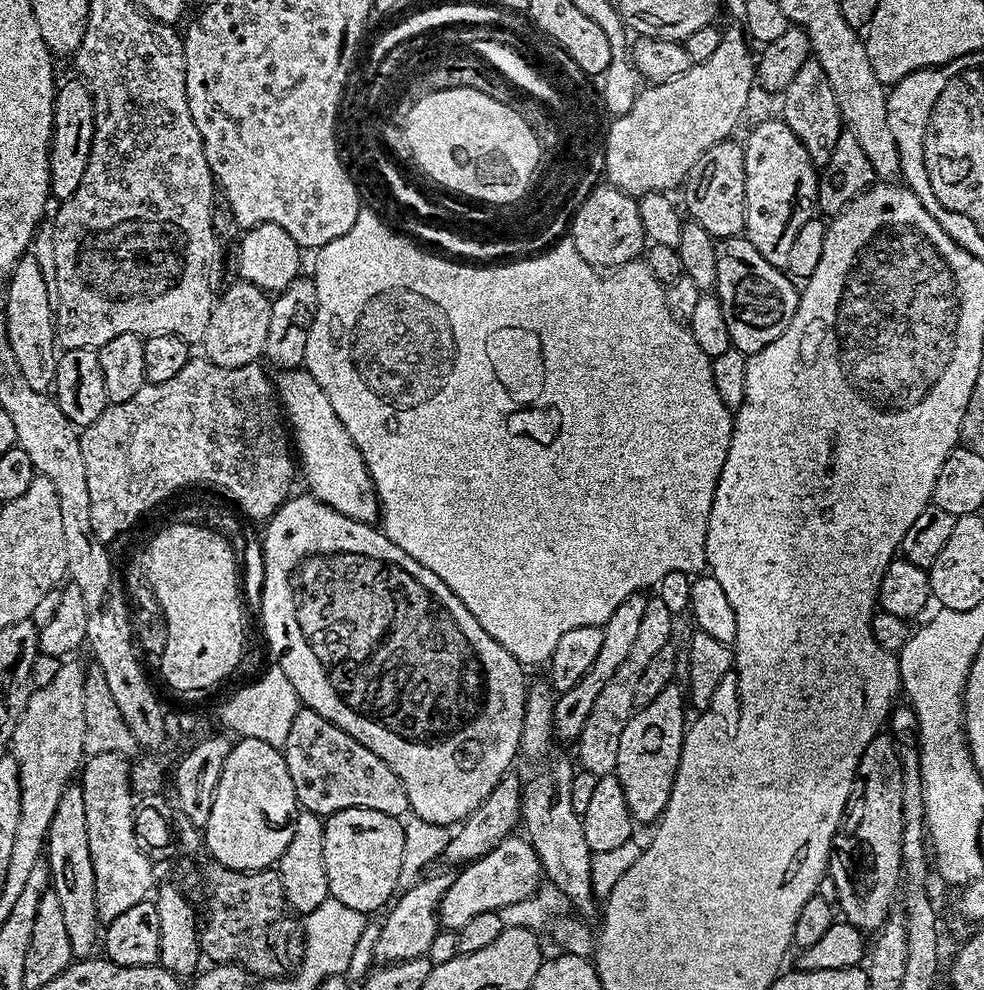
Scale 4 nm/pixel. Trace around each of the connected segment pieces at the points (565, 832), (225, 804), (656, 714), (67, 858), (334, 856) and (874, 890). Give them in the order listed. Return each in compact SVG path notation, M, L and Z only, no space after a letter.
M571 759L556 760L545 772L540 772L532 781L522 788L522 828L525 828L526 839L538 854L540 866L547 883L554 885L565 895L569 905L581 917L588 918L592 911L597 911L598 904L594 899L591 884L590 846L586 846L586 830L581 813L574 810L570 802L570 786L574 775L574 764Z
M258 738L237 739L222 766L222 774L214 794L214 806L203 829L206 852L212 855L209 857L215 863L243 872L273 867L286 850L286 846L290 846L291 823L297 811L294 782L290 782L290 770L286 770L283 751L266 742L258 742Z
M675 683L668 684L666 690L662 690L662 694L654 698L654 702L644 708L636 708L626 722L626 730L622 730L622 738L618 742L618 762L614 774L622 786L628 814L637 825L651 825L659 821L670 802L670 794L676 781L686 731L686 696L676 687Z
M70 782L58 798L54 818L48 827L46 863L50 877L50 890L58 894L66 930L70 933L70 950L73 957L88 958L98 948L98 933L102 924L96 915L94 890L94 862L90 858L90 834L86 830L86 798L80 782Z
M351 808L327 817L324 820L324 857L329 897L337 899L345 906L350 906L351 910L365 914L372 914L380 907L383 909L393 899L397 891L396 883L399 882L400 875L402 876L403 845L404 824L395 816L387 816L378 810Z
M888 734L870 738L870 746L862 750L862 758L856 767L856 786L848 798L844 818L832 837L827 870L834 878L839 915L841 912L847 923L865 934L879 932L893 907L892 895L896 892L896 883L902 880L903 793L904 767L895 739Z

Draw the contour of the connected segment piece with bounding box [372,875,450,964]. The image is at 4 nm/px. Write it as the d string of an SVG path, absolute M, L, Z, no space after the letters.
M427 876L417 879L412 884L413 888L406 889L404 893L401 891L395 897L391 907L387 909L388 917L385 918L384 925L381 926L380 933L376 936L376 945L372 948L373 954L378 958L377 961L397 964L403 960L428 955L430 944L434 941L438 931L440 899L448 889L450 880L449 877L444 876Z

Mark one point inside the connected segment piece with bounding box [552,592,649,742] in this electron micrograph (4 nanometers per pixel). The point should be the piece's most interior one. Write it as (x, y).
(572, 707)

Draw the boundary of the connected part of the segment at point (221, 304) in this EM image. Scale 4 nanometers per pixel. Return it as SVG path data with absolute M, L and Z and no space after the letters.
M240 280L219 293L210 314L210 326L202 341L203 355L218 366L246 366L265 355L266 334L270 330L272 300L264 289Z

